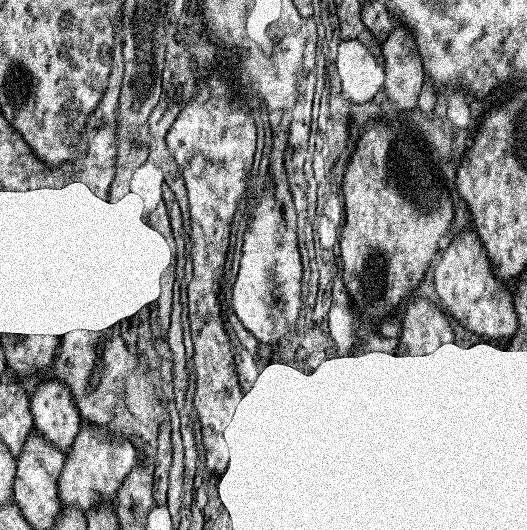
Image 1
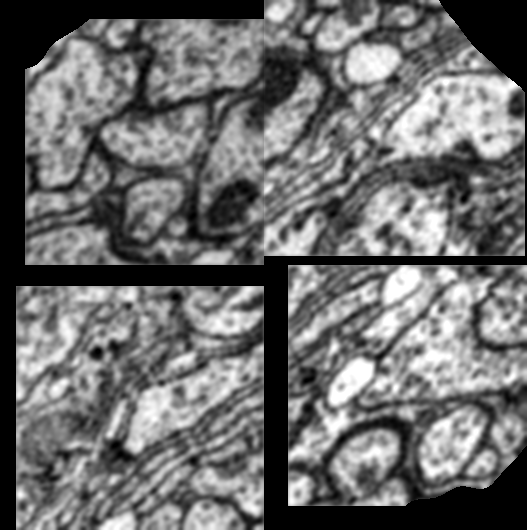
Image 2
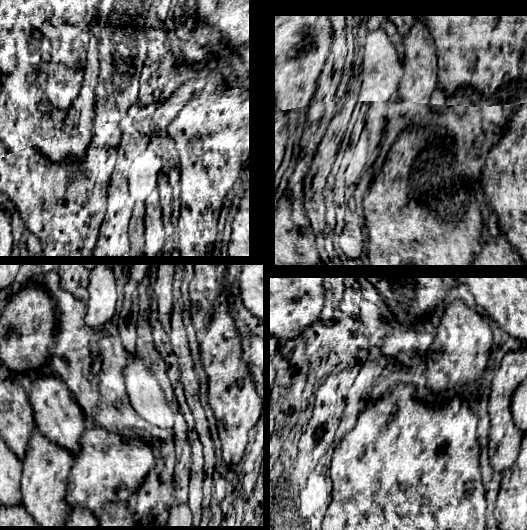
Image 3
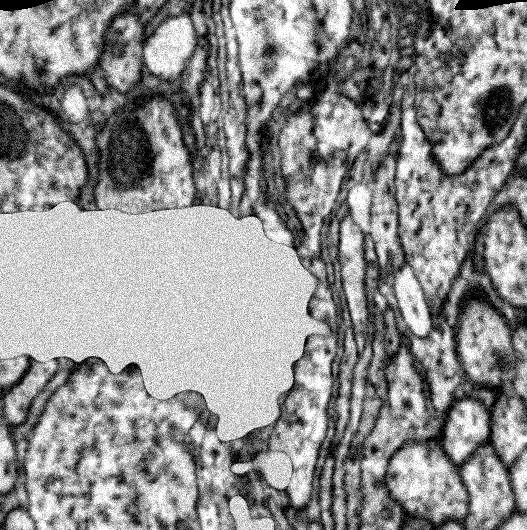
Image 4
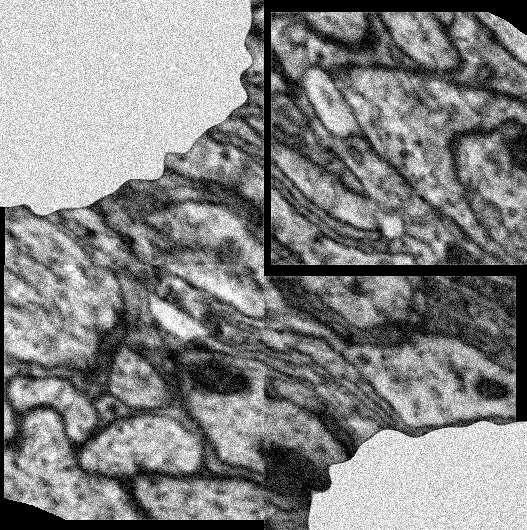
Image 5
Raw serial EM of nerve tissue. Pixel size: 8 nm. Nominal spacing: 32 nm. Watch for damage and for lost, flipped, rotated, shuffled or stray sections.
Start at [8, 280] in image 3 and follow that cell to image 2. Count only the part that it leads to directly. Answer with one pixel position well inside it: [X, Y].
[444, 449]

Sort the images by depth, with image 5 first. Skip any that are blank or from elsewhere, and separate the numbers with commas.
5, 4, 2, 1, 3

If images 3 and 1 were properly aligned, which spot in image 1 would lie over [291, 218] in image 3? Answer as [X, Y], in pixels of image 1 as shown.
[275, 195]

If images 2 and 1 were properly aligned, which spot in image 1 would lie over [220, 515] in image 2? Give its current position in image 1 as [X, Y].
[106, 440]

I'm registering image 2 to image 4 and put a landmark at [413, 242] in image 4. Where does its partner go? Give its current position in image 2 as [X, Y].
[404, 350]

